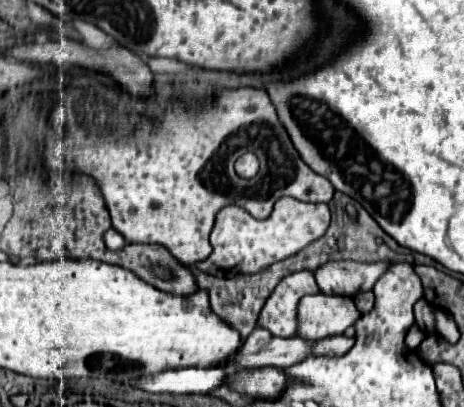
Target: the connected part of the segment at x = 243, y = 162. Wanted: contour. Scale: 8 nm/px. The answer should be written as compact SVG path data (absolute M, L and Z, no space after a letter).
M244 154L236 160L236 174L242 178L252 178L258 172L258 158L254 154Z

